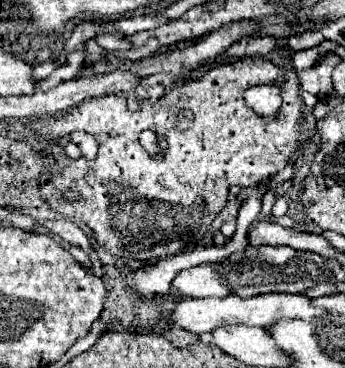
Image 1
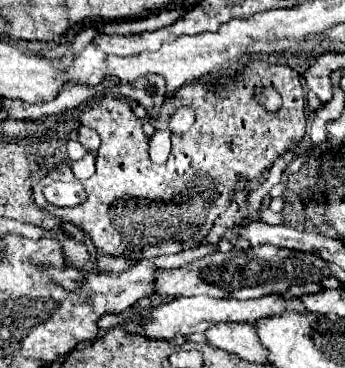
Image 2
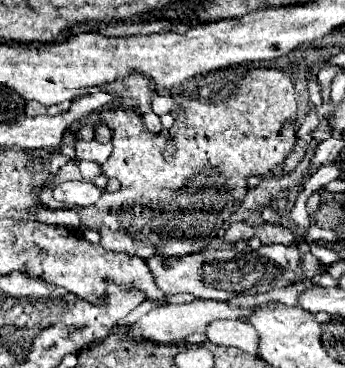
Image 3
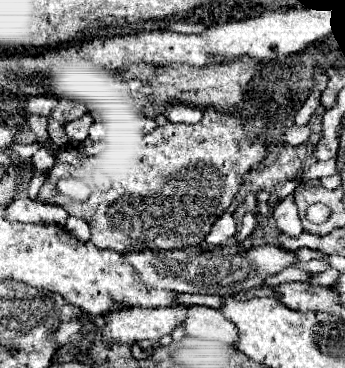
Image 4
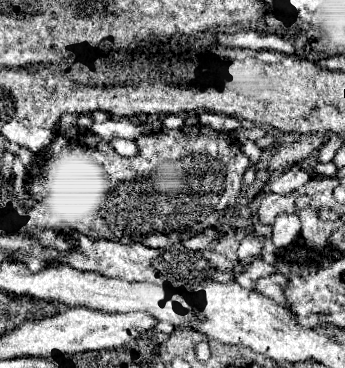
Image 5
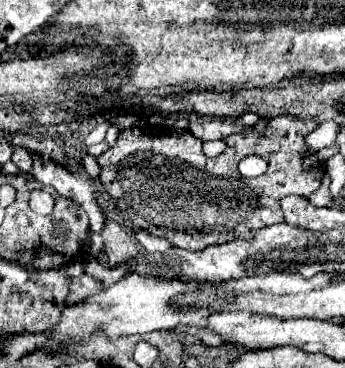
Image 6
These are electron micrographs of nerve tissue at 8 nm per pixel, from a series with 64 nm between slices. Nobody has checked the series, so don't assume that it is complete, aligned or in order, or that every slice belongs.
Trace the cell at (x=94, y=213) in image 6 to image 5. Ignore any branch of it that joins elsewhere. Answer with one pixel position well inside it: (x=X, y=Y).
(x=290, y=181)

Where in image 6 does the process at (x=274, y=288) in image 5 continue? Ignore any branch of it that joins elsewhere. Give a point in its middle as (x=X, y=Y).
(x=82, y=287)

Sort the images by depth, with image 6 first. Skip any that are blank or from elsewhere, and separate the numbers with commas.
6, 5, 4, 3, 2, 1

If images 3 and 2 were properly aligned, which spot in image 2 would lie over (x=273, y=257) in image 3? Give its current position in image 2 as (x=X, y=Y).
(x=264, y=256)

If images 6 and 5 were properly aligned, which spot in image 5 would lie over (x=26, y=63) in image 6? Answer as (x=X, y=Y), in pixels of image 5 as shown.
(x=318, y=63)

